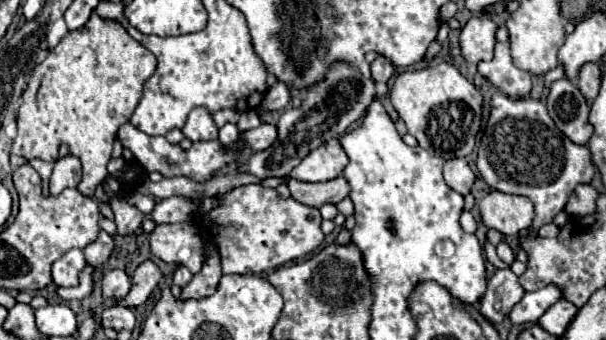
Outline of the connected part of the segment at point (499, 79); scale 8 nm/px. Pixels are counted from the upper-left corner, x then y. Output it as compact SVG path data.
M497 43L495 57L481 61L479 73L509 97L523 97L531 91L531 73L515 67L509 43Z

